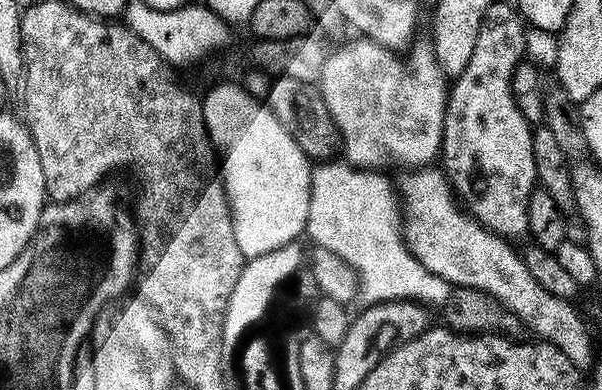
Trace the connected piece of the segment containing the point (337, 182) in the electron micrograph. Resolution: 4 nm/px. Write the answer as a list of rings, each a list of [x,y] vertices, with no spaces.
[[[318,161],[309,172],[309,225],[308,233],[314,234],[320,245],[335,252],[357,272],[359,298],[362,303],[394,302],[396,298],[407,298],[430,304],[445,302],[451,298],[451,286],[440,274],[432,274],[412,252],[403,233],[403,210],[399,205],[395,186],[376,169],[362,170],[349,165],[348,161]]]

